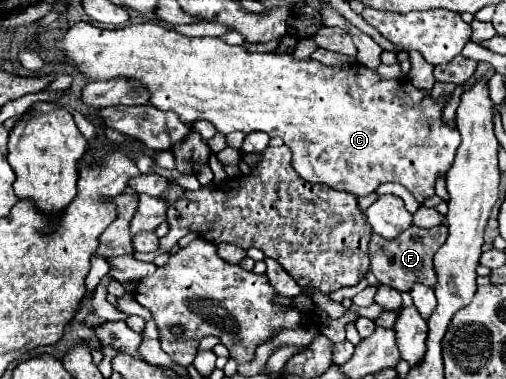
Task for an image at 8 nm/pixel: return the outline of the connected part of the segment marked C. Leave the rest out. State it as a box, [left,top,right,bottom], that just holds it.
[39,21,461,205]

